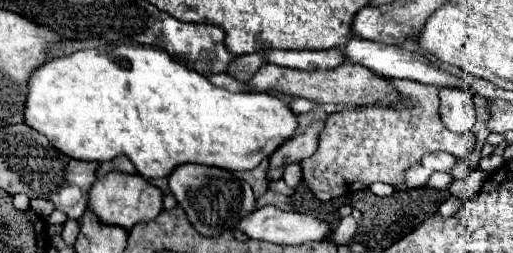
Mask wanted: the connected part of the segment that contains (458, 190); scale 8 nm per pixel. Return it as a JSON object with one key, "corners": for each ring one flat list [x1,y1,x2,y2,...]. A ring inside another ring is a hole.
{"corners":[[477,169,473,171,466,179,464,180,455,180,449,190,453,196,461,198,461,202,471,202,471,198,475,198,475,194,481,190,484,182,490,177,490,173]]}

